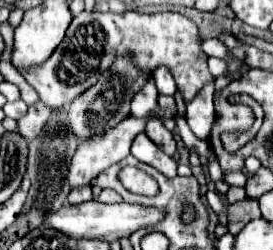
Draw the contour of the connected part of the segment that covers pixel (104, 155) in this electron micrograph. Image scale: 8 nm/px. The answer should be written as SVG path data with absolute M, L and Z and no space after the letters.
M129 115L117 127L81 141L73 155L73 165L69 167L71 187L89 185L91 179L99 175L99 171L105 171L113 163L125 159L129 155L133 137L145 129L145 123L147 117Z

